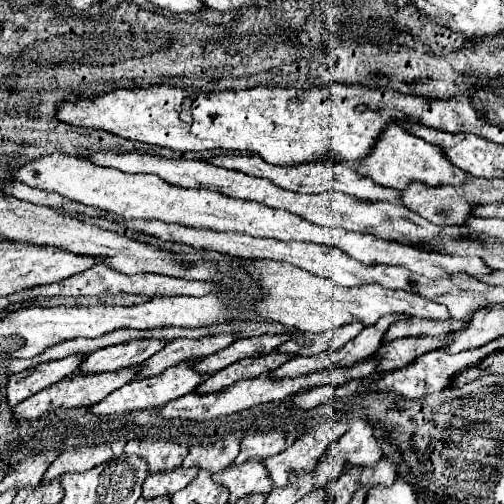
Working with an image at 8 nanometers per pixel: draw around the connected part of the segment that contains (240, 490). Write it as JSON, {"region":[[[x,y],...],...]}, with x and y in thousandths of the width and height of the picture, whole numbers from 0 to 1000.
{"region":[[[494,911],[482,923],[462,919],[423,946],[458,974],[454,994],[486,986],[490,978],[538,978],[542,970],[542,954],[534,950],[534,938],[514,911]]]}

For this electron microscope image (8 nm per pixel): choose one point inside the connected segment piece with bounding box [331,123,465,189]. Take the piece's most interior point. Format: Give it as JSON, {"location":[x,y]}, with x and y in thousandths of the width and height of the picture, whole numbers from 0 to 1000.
{"location":[790,313]}

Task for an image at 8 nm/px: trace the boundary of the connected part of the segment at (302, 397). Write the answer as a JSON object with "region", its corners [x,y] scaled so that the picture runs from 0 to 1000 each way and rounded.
{"region":[[[657,764],[625,768],[625,772],[613,772],[613,776],[601,776],[601,780],[585,784],[581,808],[597,812],[597,815],[609,815],[609,812],[621,812],[621,808],[653,796],[661,784],[665,784],[665,768],[657,768]]]}

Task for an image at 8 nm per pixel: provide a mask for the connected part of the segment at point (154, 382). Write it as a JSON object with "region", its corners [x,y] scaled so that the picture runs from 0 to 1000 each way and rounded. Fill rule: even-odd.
{"region":[[[363,716],[355,724],[343,724],[343,728],[327,732],[319,744],[288,748],[288,752],[252,760],[252,764],[236,768],[228,780],[212,784],[212,792],[204,792],[192,804],[185,804],[181,815],[192,819],[192,823],[216,823],[216,819],[256,819],[256,815],[268,815],[268,812],[323,808],[323,804],[331,804],[331,796],[343,796],[351,788],[363,788],[363,784],[387,776],[395,768],[395,760],[403,760],[407,744],[395,740],[395,736],[387,736],[383,724],[387,724],[387,716]]]}

